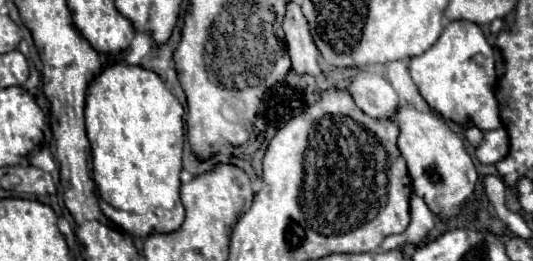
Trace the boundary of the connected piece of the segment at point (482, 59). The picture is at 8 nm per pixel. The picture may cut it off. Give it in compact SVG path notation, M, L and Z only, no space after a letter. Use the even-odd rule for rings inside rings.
M450 21L444 27L444 33L440 35L440 39L434 43L432 49L428 49L426 53L412 57L410 59L410 75L420 91L420 95L424 97L424 101L436 111L440 113L444 119L452 119L460 125L466 125L466 121L470 119L474 125L478 125L484 131L501 127L500 110L496 95L494 95L494 83L496 83L496 71L494 71L494 49L488 45L482 29L472 23L472 21Z

